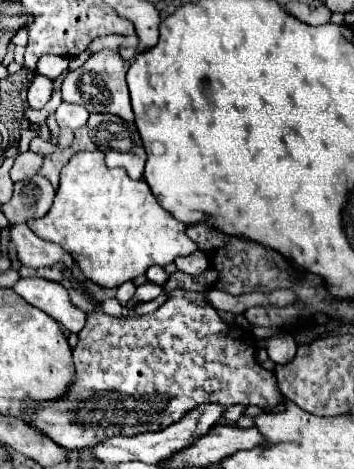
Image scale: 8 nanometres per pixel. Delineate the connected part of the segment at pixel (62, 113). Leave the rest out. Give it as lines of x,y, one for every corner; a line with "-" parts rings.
61,103
55,111
55,119
57,119
57,125
61,129
71,129
71,131
77,131
79,127
83,127
87,123
87,109
81,107
81,105
71,105
71,103

